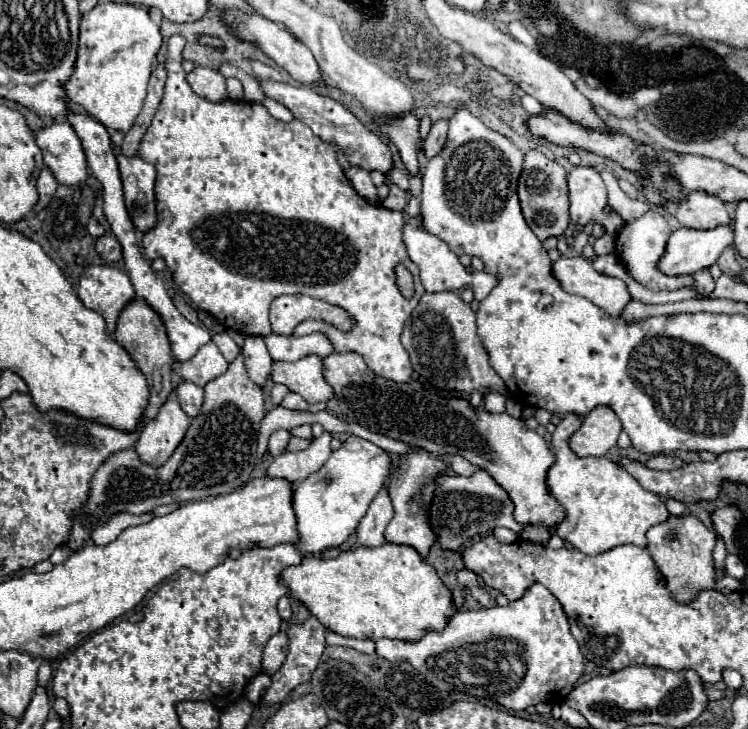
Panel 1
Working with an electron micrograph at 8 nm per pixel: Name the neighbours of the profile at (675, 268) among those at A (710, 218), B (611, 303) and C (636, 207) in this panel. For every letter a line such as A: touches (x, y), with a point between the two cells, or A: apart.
A: touches (704, 228)
B: apart
C: apart

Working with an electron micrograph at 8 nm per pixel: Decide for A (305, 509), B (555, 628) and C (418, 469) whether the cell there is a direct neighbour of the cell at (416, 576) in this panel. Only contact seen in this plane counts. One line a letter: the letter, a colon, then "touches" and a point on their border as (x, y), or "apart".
A: touches (311, 554)
B: touches (423, 634)
C: touches (407, 545)

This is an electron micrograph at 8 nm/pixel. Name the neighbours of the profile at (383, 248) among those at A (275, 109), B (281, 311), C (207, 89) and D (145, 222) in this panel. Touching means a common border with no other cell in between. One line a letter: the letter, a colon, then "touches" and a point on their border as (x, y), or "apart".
A: touches (274, 116)
B: touches (313, 319)
C: touches (201, 95)
D: touches (153, 191)

